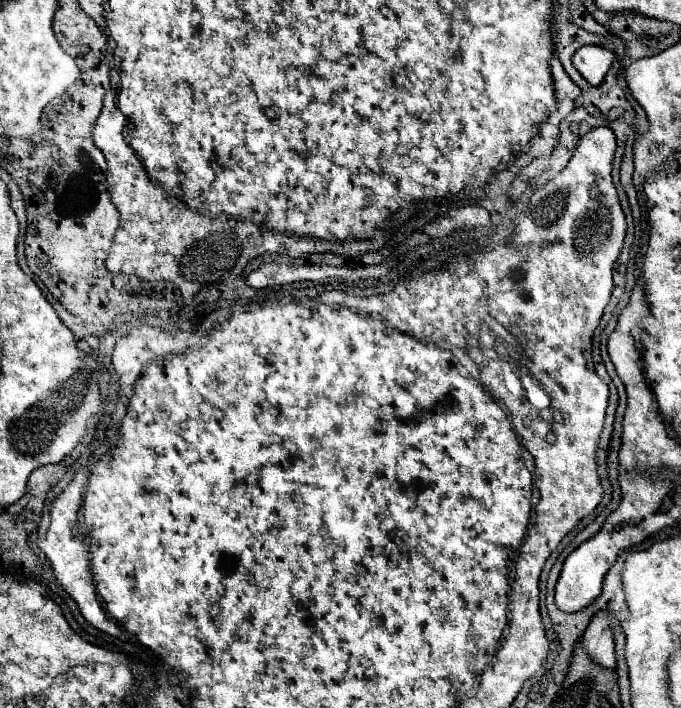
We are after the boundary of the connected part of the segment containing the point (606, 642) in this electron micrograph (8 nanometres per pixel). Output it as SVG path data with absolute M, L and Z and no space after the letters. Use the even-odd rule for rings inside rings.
M600 613L600 617L596 617L596 621L592 621L592 625L588 625L588 629L584 631L584 637L582 637L582 647L584 647L586 655L600 667L604 667L604 669L616 667L614 639L612 639L612 631L608 625L608 613Z

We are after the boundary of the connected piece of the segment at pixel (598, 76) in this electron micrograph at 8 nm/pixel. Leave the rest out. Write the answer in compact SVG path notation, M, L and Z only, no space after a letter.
M584 45L582 49L578 49L572 57L572 63L576 67L576 71L590 83L590 85L600 85L604 81L606 71L610 69L614 59L614 53L604 49L604 47L596 47L596 45Z

